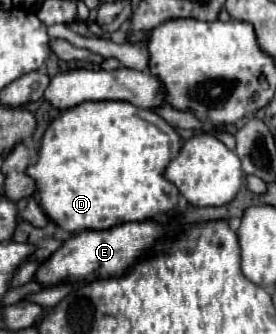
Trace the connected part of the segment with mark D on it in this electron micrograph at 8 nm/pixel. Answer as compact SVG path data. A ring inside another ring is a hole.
M87 101L67 109L43 135L39 161L29 167L29 177L37 181L41 207L61 229L79 233L83 229L109 229L119 223L145 221L173 211L179 201L177 187L165 179L165 167L179 153L181 137L155 111L137 109L127 101Z

